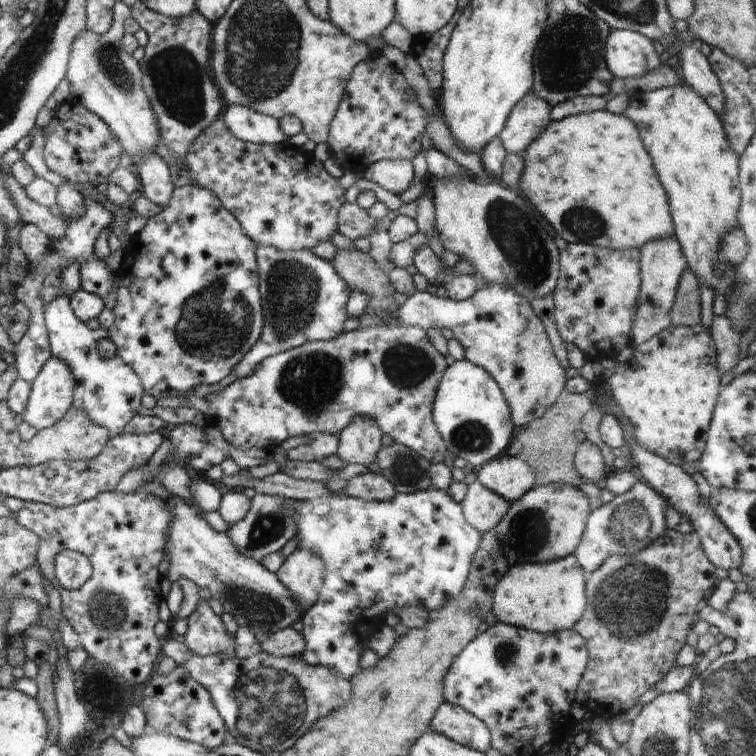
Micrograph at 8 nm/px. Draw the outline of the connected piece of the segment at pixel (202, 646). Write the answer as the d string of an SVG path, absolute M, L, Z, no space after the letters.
M201 598L196 610L188 616L184 643L196 655L226 654L236 657L234 638L226 632L221 616L212 611L208 600Z

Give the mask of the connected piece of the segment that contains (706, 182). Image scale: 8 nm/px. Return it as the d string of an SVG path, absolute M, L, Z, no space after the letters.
M685 83L667 86L653 91L632 95L623 115L638 127L640 138L668 195L668 204L672 222L673 236L678 240L688 268L692 270L714 294L725 297L726 304L736 288L737 267L726 264L720 258L721 242L724 236L738 228L738 211L740 210L741 192L739 188L739 156L730 148L720 117L704 102L704 98L694 92Z

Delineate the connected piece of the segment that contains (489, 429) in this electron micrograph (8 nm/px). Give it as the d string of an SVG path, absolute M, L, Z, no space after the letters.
M466 358L454 361L446 368L432 404L432 420L451 455L464 458L474 466L485 465L505 454L516 428L498 383L482 367Z

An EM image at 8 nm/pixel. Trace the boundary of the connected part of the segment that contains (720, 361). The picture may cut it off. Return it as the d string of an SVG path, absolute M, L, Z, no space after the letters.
M725 314L714 315L710 334L717 348L717 368L720 376L726 376L740 362L741 334L732 328L730 318Z

